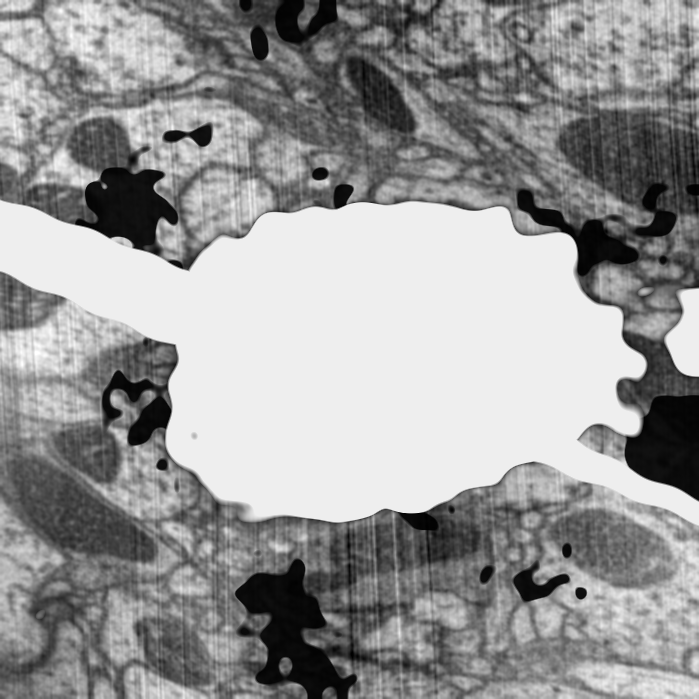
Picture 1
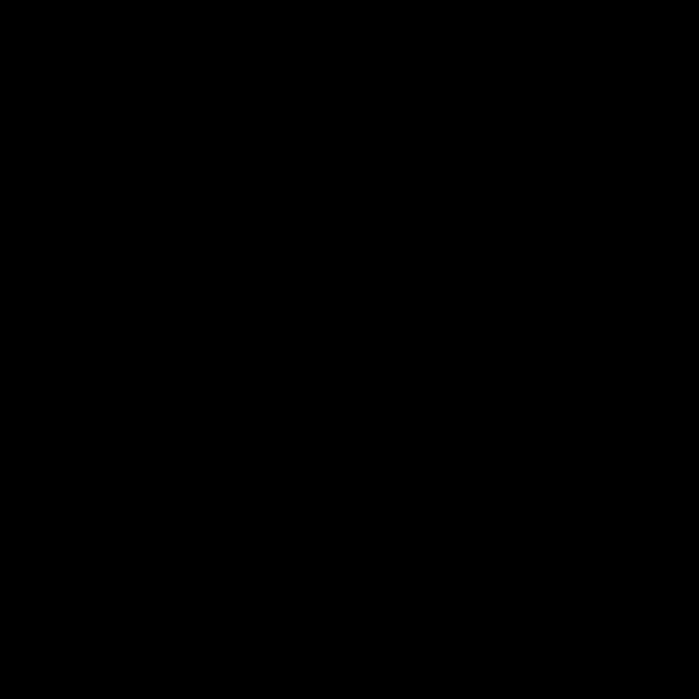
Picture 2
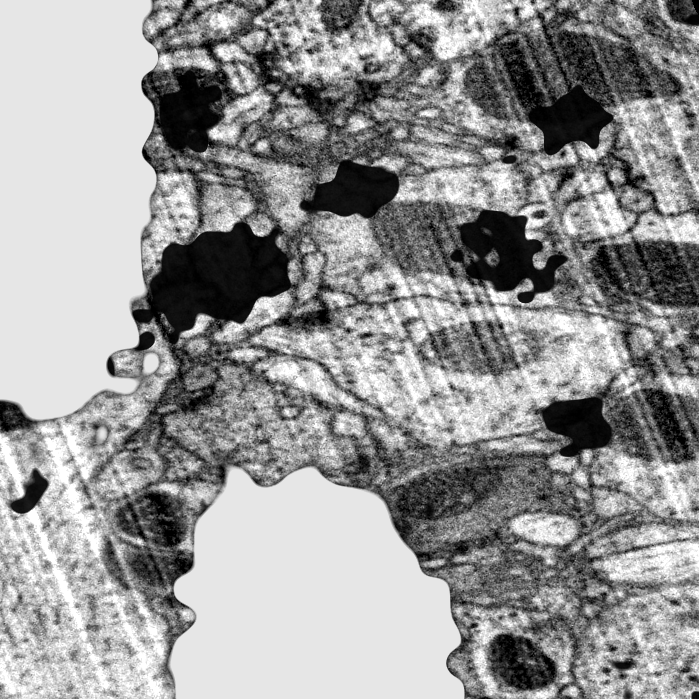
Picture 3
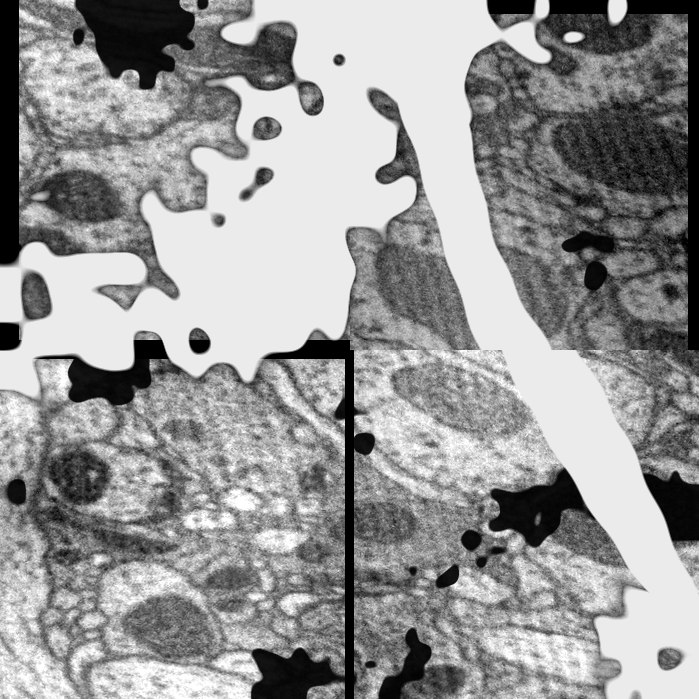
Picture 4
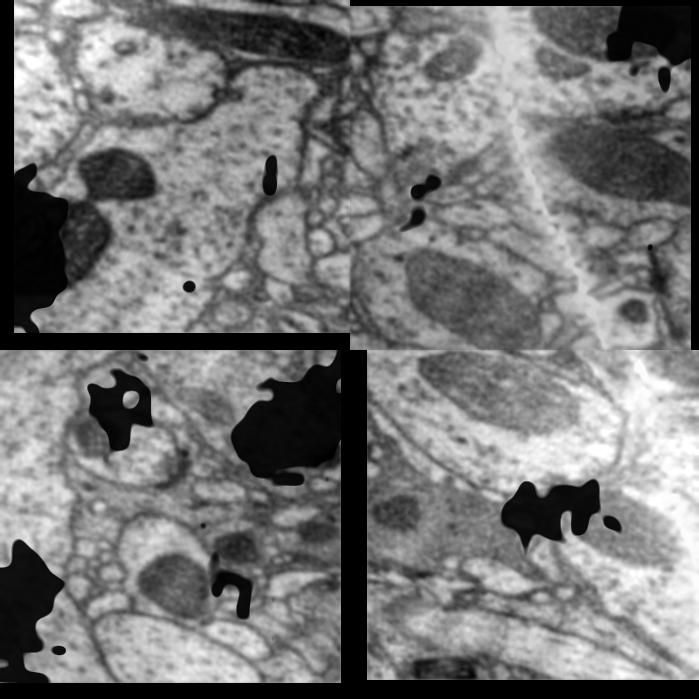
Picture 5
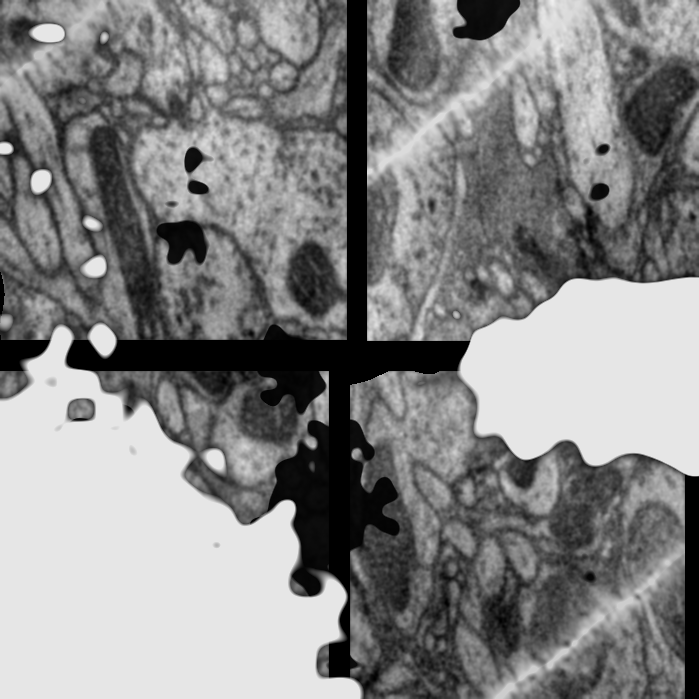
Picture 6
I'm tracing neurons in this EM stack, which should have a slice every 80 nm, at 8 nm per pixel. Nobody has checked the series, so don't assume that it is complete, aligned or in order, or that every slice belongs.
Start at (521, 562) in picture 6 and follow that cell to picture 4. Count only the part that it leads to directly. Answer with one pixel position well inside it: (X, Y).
(626, 262)

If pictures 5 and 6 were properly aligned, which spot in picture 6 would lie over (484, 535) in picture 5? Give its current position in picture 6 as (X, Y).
(497, 147)

